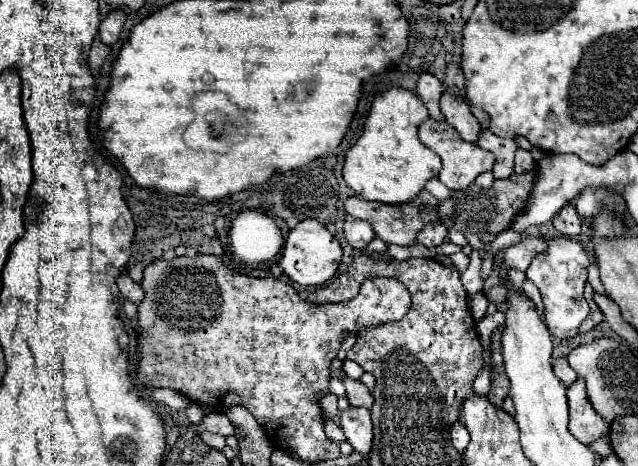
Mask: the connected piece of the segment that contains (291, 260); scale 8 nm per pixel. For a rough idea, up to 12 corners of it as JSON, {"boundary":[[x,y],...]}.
{"boundary":[[315,219],[289,231],[279,265],[321,285],[341,265],[341,243]]}

